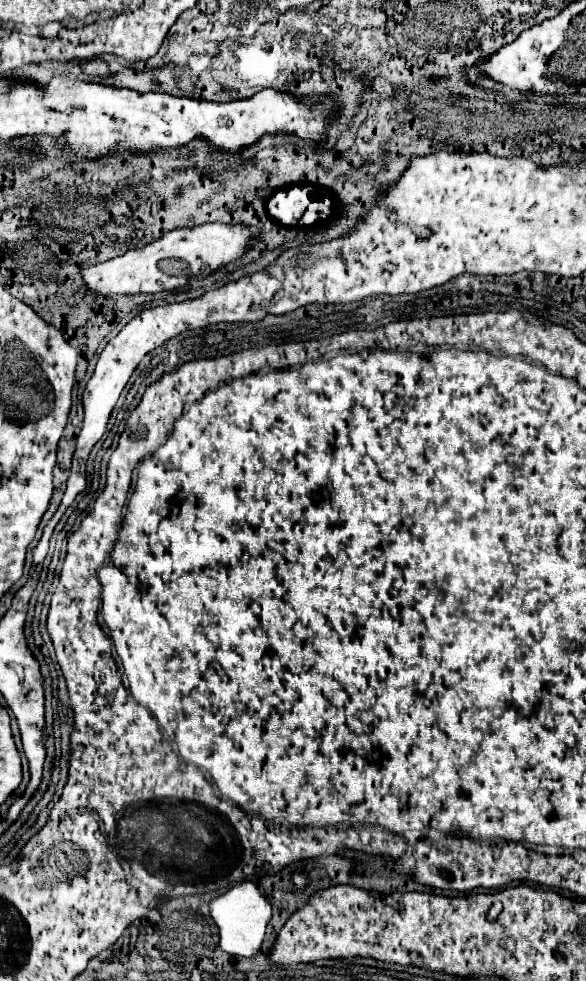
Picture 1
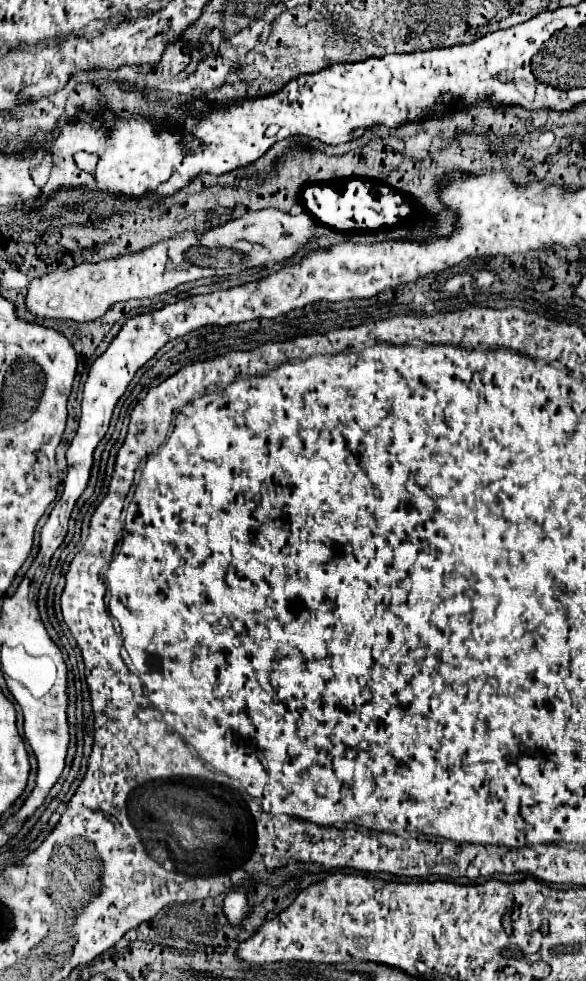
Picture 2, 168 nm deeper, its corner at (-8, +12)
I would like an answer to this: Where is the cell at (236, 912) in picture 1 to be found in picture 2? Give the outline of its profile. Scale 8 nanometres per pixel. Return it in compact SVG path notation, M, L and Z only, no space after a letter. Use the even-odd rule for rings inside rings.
M242 890L228 892L228 896L224 900L224 912L232 924L242 922L242 918L246 918L250 912L250 906L246 904L246 892L242 892Z

